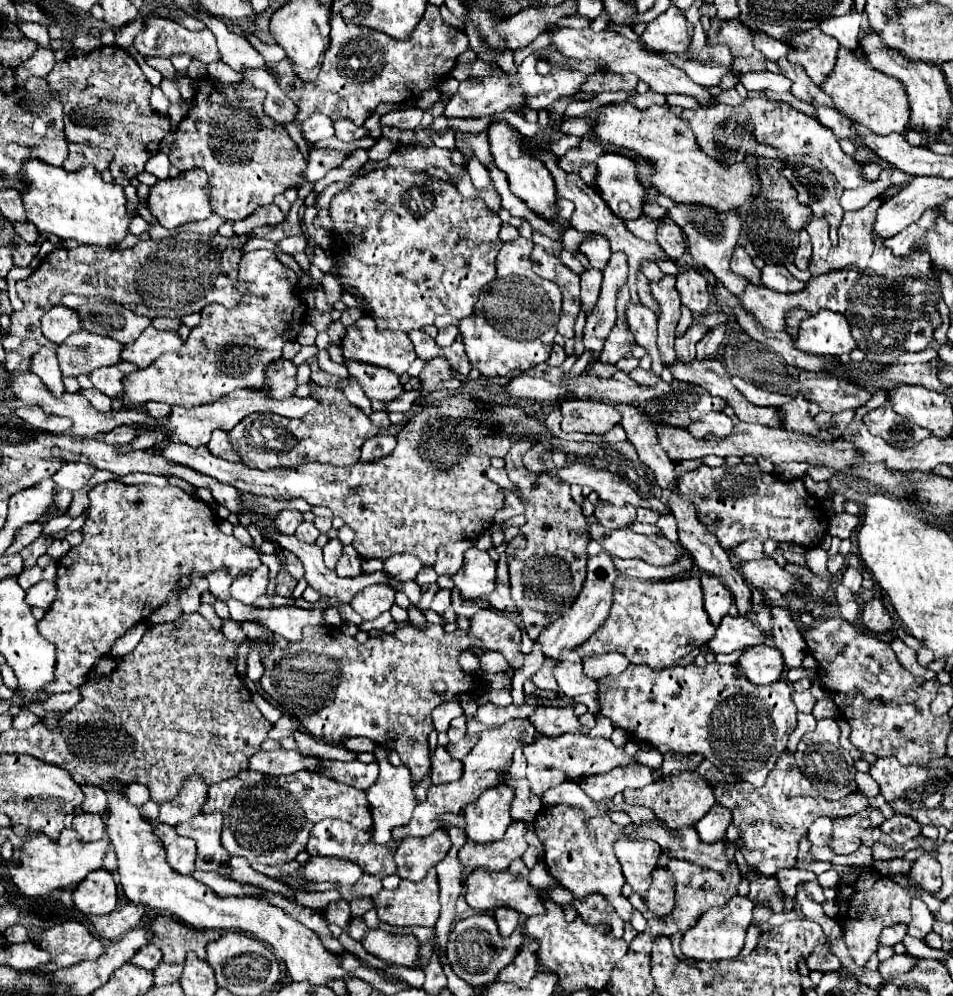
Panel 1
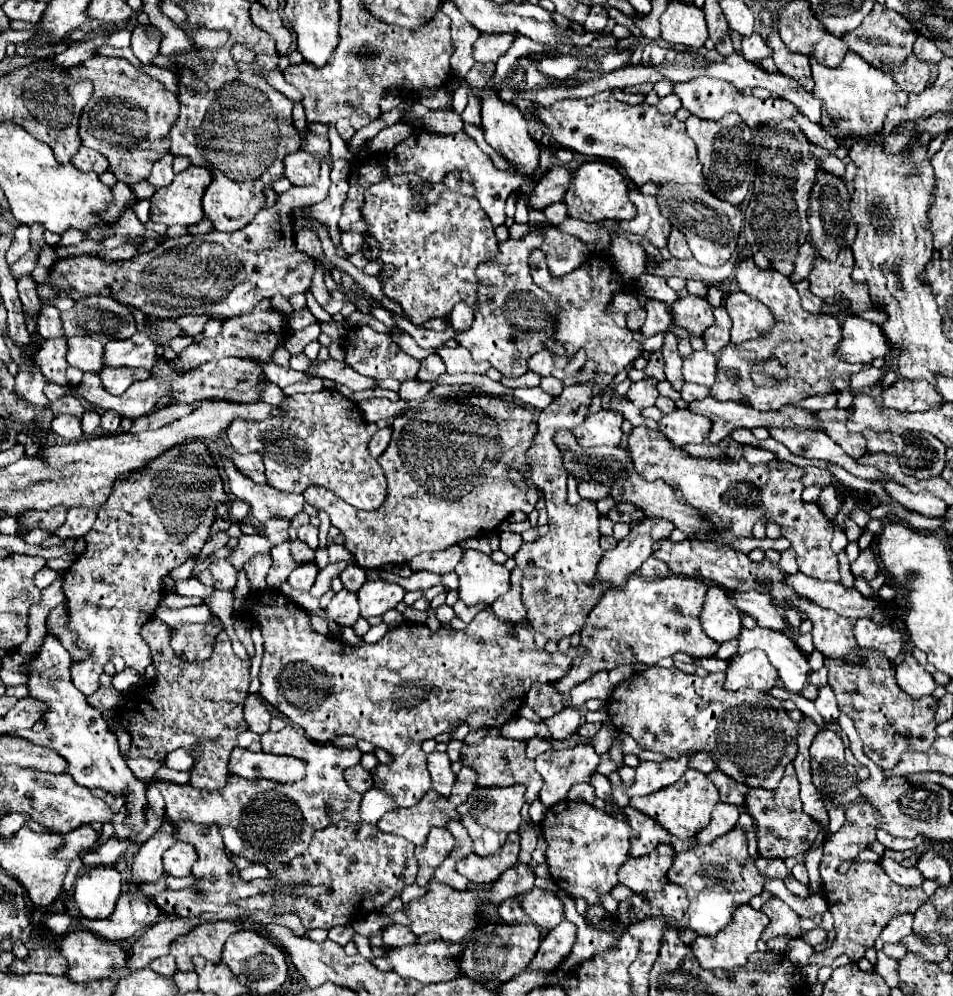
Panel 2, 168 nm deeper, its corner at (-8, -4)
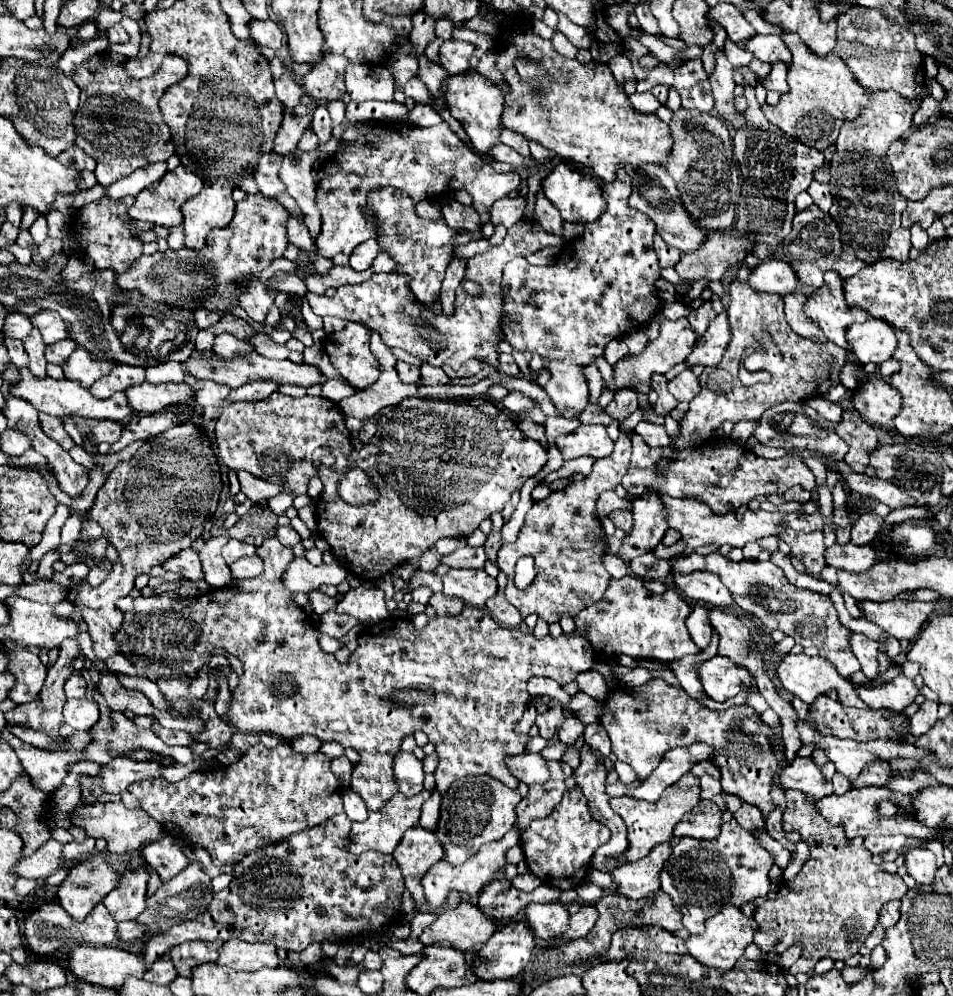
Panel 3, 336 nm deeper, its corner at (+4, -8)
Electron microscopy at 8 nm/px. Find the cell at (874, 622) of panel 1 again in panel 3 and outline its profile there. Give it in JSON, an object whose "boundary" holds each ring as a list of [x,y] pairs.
{"boundary":[[[852,632],[850,636],[850,646],[856,654],[856,658],[862,664],[862,672],[864,676],[868,676],[870,680],[874,680],[878,676],[878,654],[880,654],[880,644],[866,638],[864,634]]]}

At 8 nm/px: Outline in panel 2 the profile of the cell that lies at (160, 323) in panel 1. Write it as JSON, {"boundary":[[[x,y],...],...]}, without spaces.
{"boundary":[[[202,314],[202,316],[182,316],[182,318],[178,318],[176,322],[178,322],[178,326],[184,330],[184,334],[188,334],[188,336],[198,336],[198,334],[204,330],[204,324],[206,324],[208,320],[212,320],[212,318],[208,318],[206,314]]]}

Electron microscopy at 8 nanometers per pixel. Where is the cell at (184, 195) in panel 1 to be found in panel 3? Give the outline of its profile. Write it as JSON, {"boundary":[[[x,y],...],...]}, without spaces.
{"boundary":[[[178,166],[176,170],[166,172],[156,186],[142,190],[128,214],[134,220],[146,220],[166,228],[178,226],[182,224],[180,206],[196,196],[200,188],[202,178],[186,170],[184,166]]]}

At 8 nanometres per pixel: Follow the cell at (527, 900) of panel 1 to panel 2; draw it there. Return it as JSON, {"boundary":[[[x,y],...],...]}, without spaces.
{"boundary":[[[532,888],[526,894],[520,894],[518,900],[522,902],[524,912],[536,922],[542,930],[552,930],[564,920],[562,900],[556,894],[548,894],[540,888]]]}

